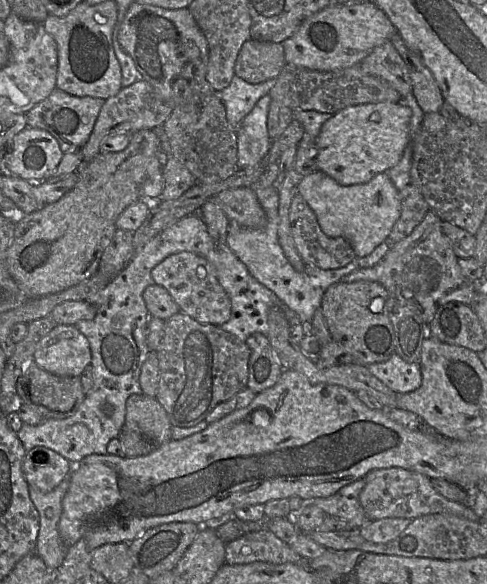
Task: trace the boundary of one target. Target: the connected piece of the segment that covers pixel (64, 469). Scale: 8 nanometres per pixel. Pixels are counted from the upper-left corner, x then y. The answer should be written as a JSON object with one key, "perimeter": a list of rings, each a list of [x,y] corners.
{"perimeter":[[[42,446],[28,450],[22,464],[28,485],[43,493],[53,491],[72,470],[72,464],[65,457]]]}

